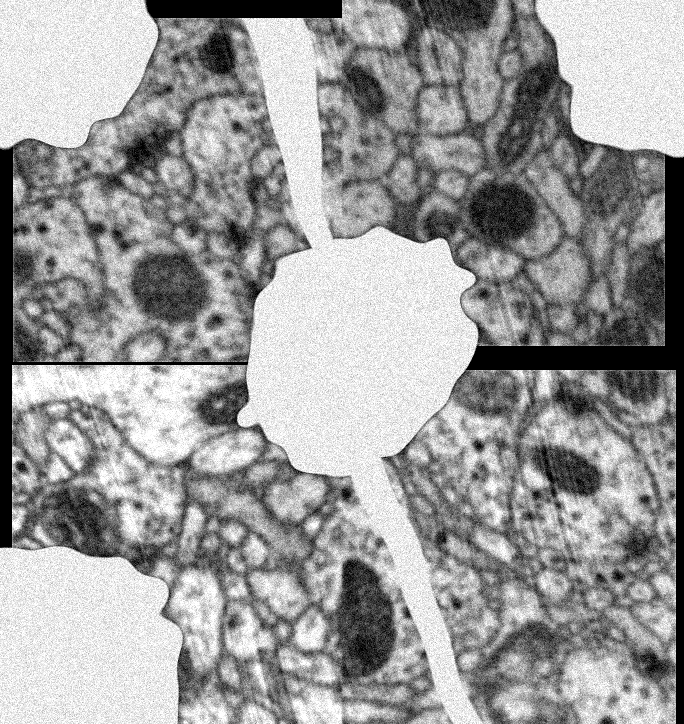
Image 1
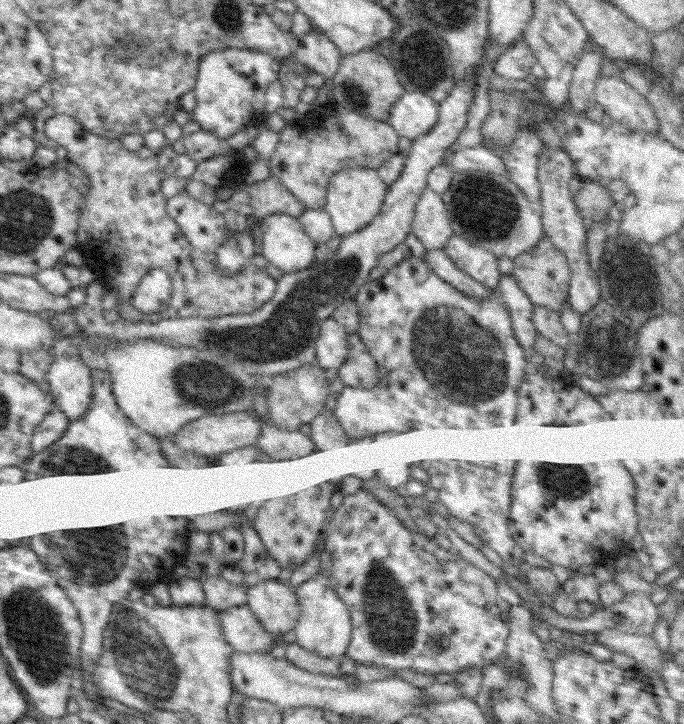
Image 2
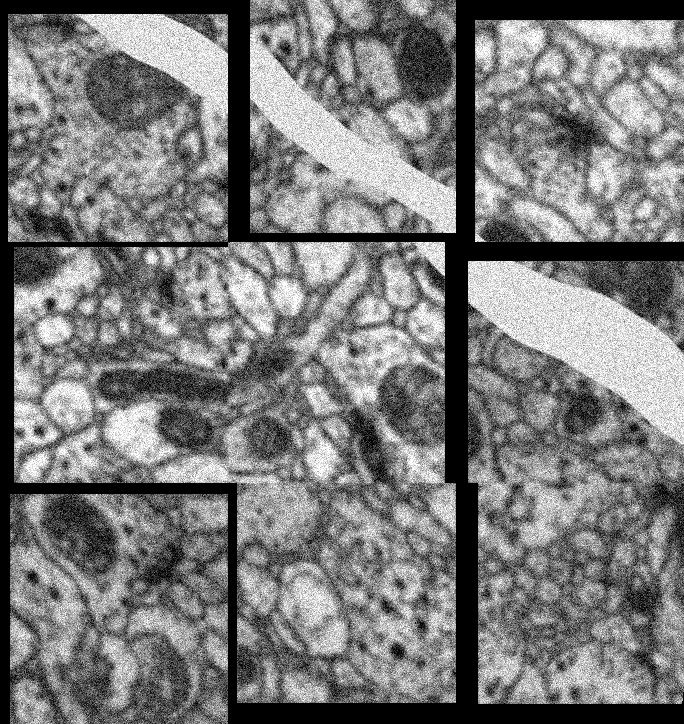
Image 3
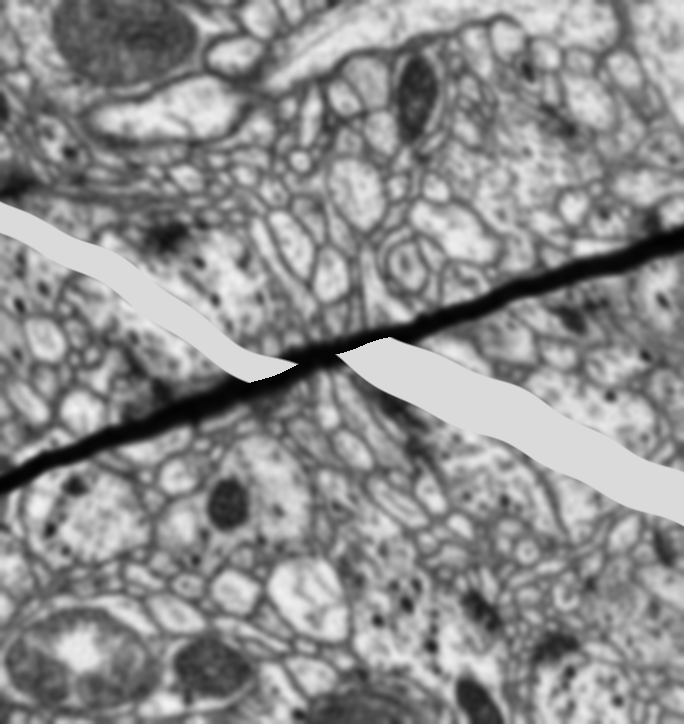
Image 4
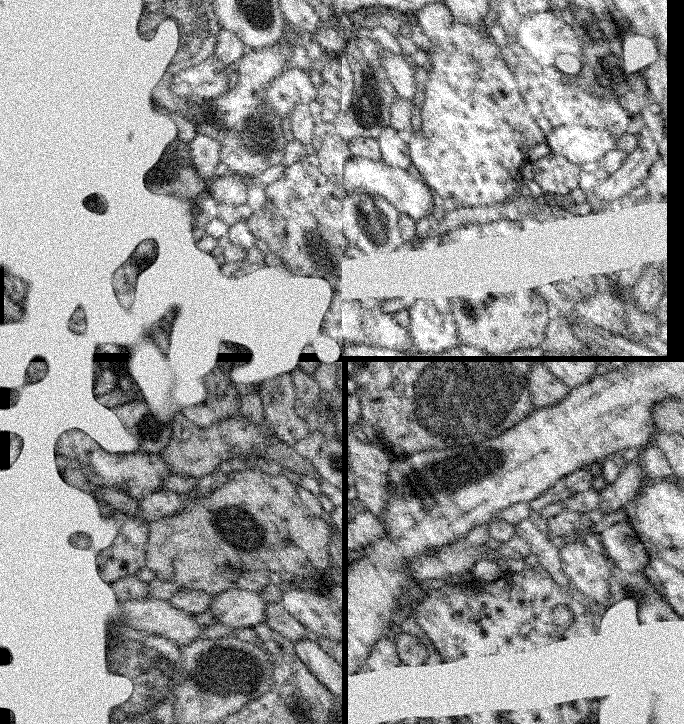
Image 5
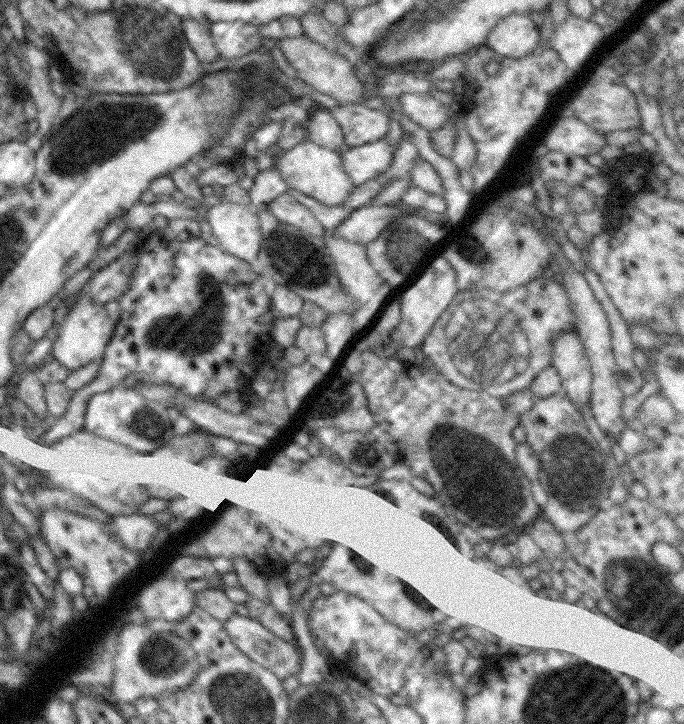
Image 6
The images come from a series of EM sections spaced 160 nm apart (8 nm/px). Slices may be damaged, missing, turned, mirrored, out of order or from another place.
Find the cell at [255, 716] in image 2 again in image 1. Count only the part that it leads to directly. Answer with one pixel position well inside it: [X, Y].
[256, 723]

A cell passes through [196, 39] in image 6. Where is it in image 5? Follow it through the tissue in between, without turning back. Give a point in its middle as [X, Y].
[543, 390]

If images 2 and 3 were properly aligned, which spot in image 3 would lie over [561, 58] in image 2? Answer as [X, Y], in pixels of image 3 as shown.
[585, 85]

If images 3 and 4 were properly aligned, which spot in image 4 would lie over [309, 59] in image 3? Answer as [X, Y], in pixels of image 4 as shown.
[302, 90]

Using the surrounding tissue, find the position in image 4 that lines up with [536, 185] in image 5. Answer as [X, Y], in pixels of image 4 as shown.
[575, 232]

